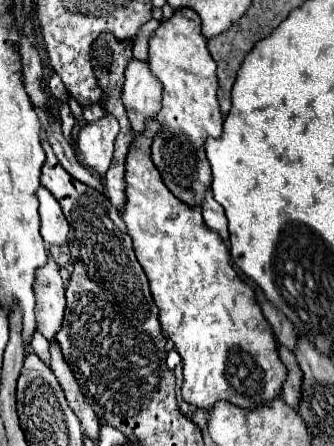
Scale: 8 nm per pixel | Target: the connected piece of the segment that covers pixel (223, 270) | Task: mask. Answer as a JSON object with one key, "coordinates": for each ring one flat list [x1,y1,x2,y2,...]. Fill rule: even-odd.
{"coordinates":[[149,120,145,132,137,136,131,144,127,156,127,202,123,208,123,220,127,224,127,232,133,238,133,250,143,266,151,294,159,308,159,322,163,332,173,340,181,360,183,360,183,400,201,410,211,410,217,402,225,400,239,408,255,410,261,404,271,402,281,396,283,382,287,378,287,368,279,358,279,346,275,334,265,320,257,300,255,290,241,280,237,270,231,264,231,256,221,236,213,230,207,230,203,224,203,216,199,208,189,208,181,200,177,200,163,184,161,174,157,172,151,160,151,142,159,134,157,120]]}

